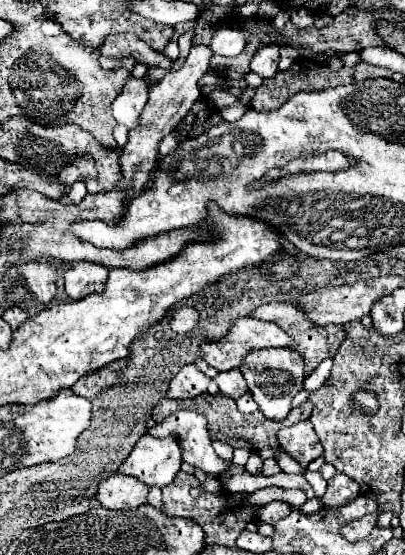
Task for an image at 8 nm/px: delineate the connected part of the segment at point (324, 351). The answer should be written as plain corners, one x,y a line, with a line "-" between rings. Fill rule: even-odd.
270,302
270,304
262,304
250,316
252,318
258,318
258,320
274,322
282,330
286,330
286,334
290,334
290,338
294,338
294,346
290,346
290,348
292,350
298,350
302,354
304,364
306,364
306,376
310,376
314,372
314,368
322,360
334,358
334,354
338,352
338,346
346,338
346,332
344,332
342,326
334,326
334,324
330,324
330,326
314,326
314,324
310,324
310,320
306,320
306,314
302,314
302,310
294,308
294,304
290,304
290,302

